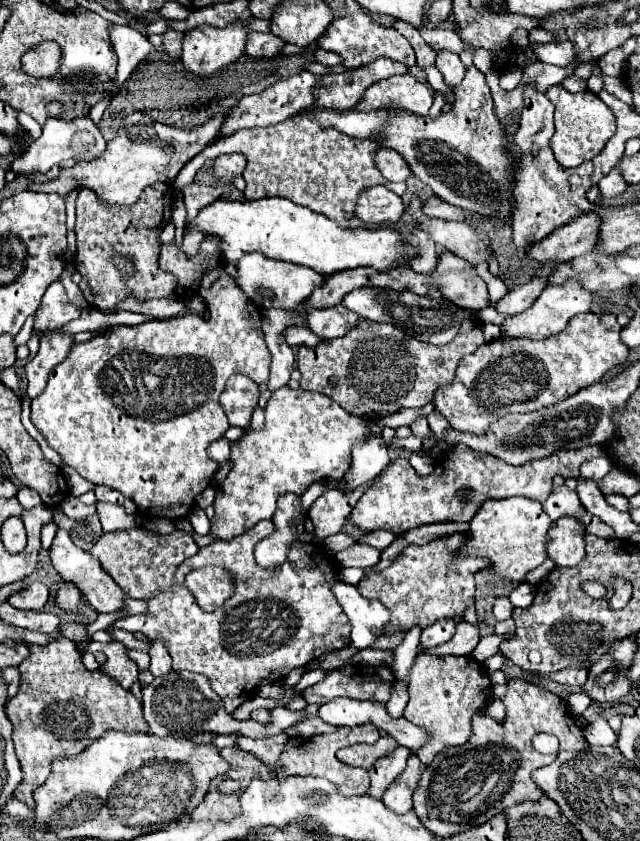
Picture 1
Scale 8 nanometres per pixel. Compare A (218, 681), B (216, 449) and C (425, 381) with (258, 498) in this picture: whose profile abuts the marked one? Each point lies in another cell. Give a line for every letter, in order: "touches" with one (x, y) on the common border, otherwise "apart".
A: touches (245, 531)
B: touches (230, 450)
C: touches (335, 402)

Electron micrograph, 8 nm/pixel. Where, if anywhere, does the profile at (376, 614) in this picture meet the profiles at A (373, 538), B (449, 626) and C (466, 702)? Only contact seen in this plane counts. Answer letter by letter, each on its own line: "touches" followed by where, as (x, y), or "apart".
A: apart
B: apart
C: apart

